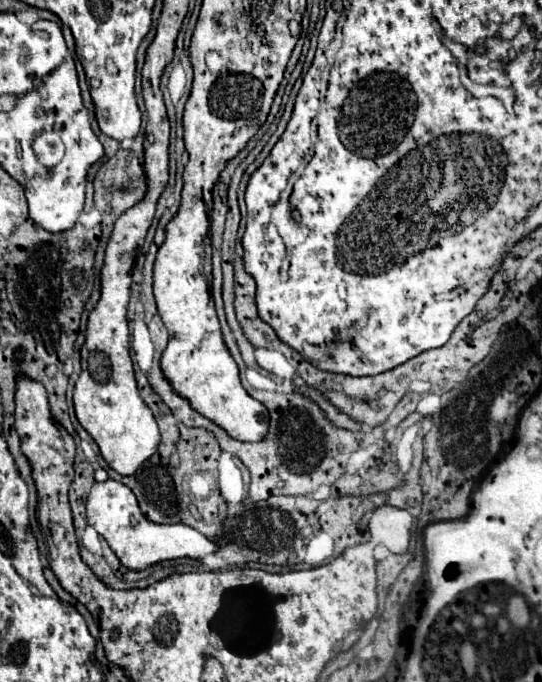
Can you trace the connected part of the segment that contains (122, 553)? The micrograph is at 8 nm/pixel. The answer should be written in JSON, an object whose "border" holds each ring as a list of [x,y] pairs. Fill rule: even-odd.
{"border":[[[107,479],[103,483],[93,485],[87,497],[87,523],[93,525],[99,535],[105,537],[105,541],[115,551],[119,561],[127,569],[135,569],[135,571],[165,559],[177,559],[177,557],[203,559],[205,555],[215,553],[219,549],[197,529],[191,529],[187,525],[159,525],[149,521],[143,515],[133,491],[115,479]]]}

